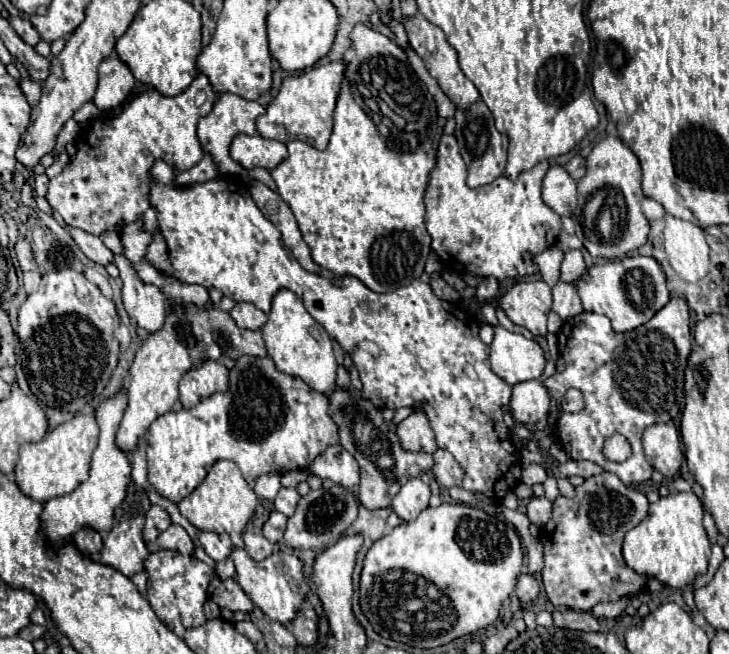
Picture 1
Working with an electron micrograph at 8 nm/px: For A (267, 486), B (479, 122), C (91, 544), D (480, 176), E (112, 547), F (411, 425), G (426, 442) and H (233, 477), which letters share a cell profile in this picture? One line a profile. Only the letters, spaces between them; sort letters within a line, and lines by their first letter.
A
B D
C
E
F G
H

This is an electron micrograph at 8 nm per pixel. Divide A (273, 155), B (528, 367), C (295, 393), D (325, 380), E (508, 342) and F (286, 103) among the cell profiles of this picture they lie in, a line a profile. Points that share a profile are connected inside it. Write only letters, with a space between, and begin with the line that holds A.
A
B E
C
D
F

